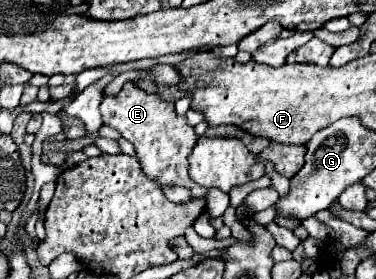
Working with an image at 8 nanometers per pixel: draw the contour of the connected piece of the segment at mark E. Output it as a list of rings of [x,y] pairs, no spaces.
[[[126,82],[116,96],[104,96],[100,114],[104,124],[116,128],[128,142],[132,142],[144,176],[160,184],[160,188],[186,186],[192,190],[192,198],[206,198],[206,188],[200,188],[188,176],[188,152],[192,152],[198,136],[186,116],[176,112],[174,104],[174,100],[166,100],[160,94],[148,94],[136,84]]]

